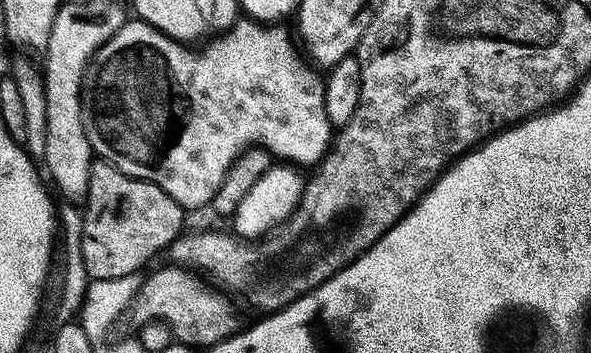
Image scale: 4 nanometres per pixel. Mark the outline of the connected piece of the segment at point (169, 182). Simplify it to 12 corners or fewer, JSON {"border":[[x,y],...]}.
{"border":[[127,19],[90,59],[95,157],[183,208],[251,146],[317,165],[317,71],[278,22],[199,52]]}

